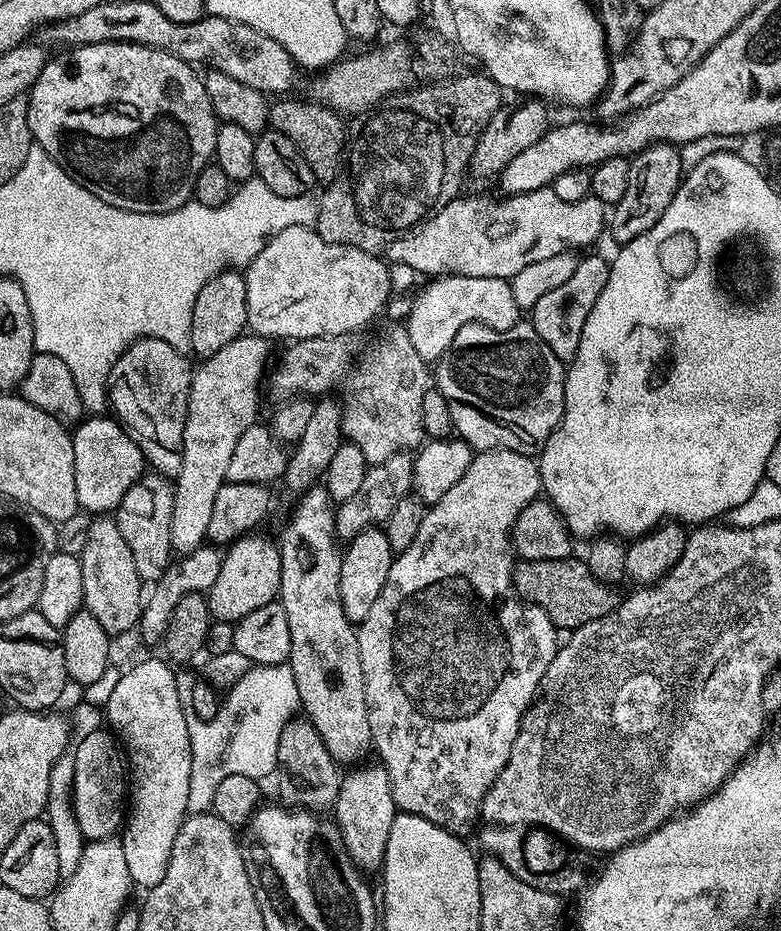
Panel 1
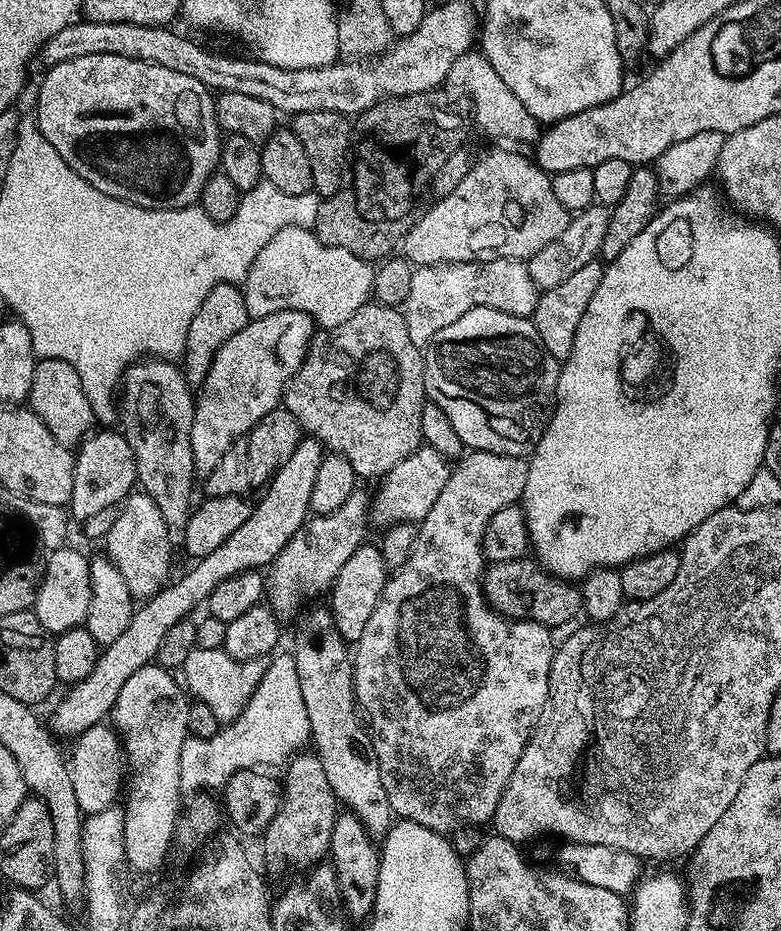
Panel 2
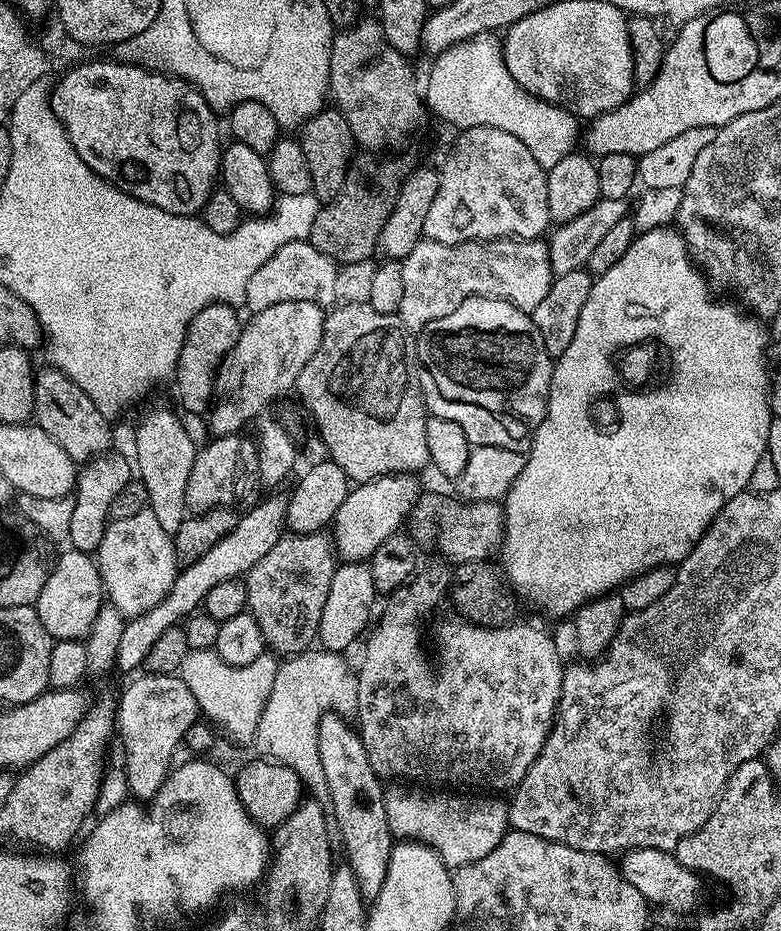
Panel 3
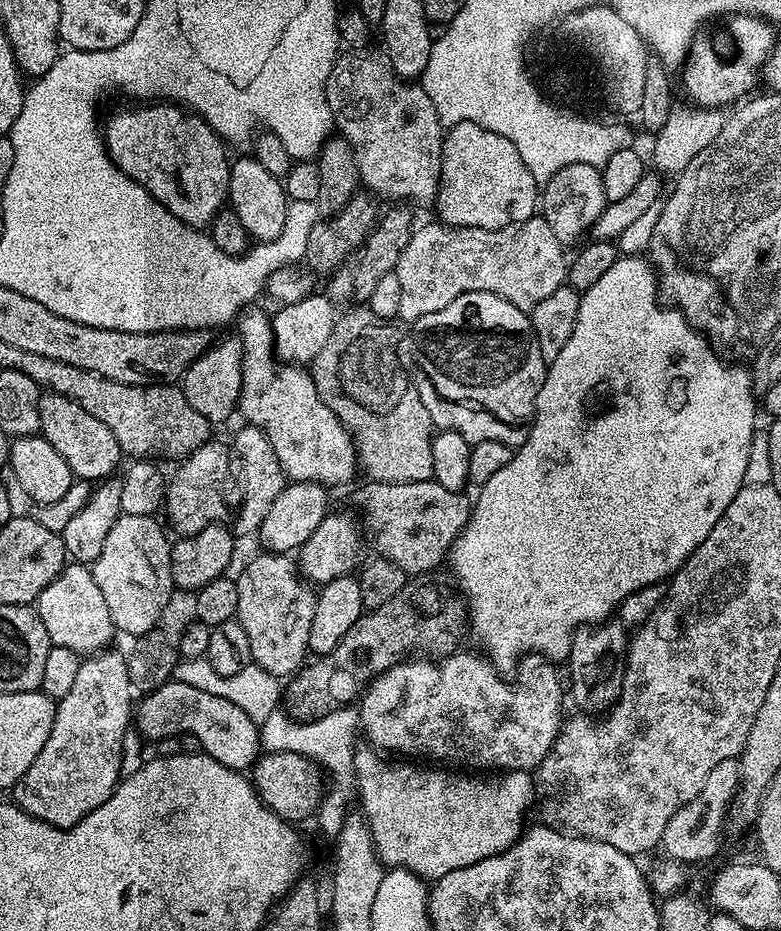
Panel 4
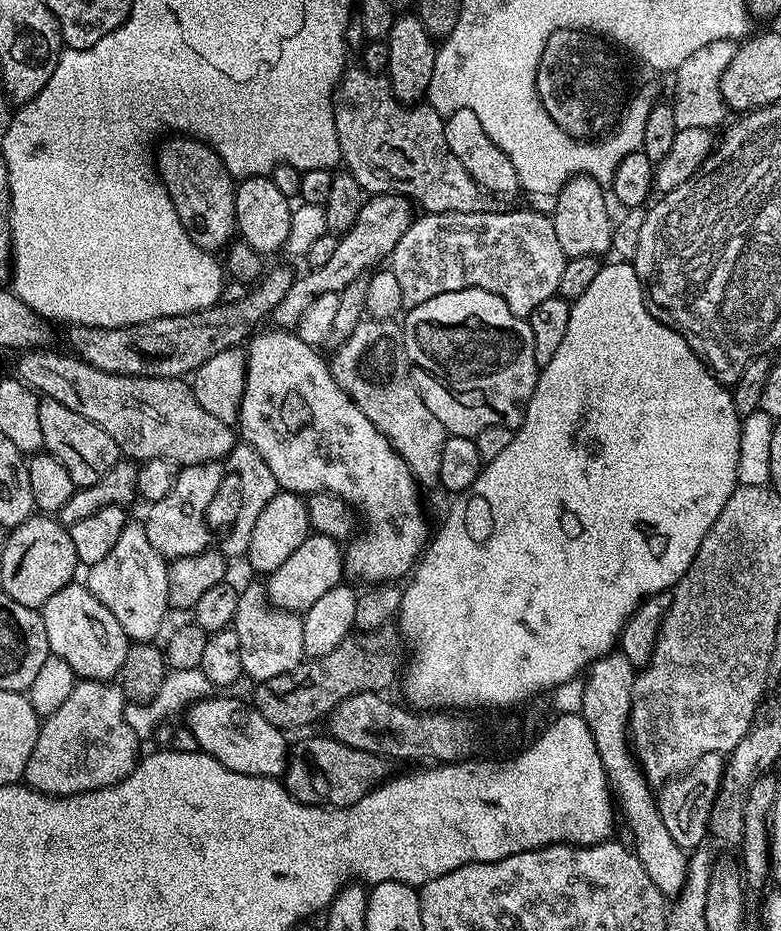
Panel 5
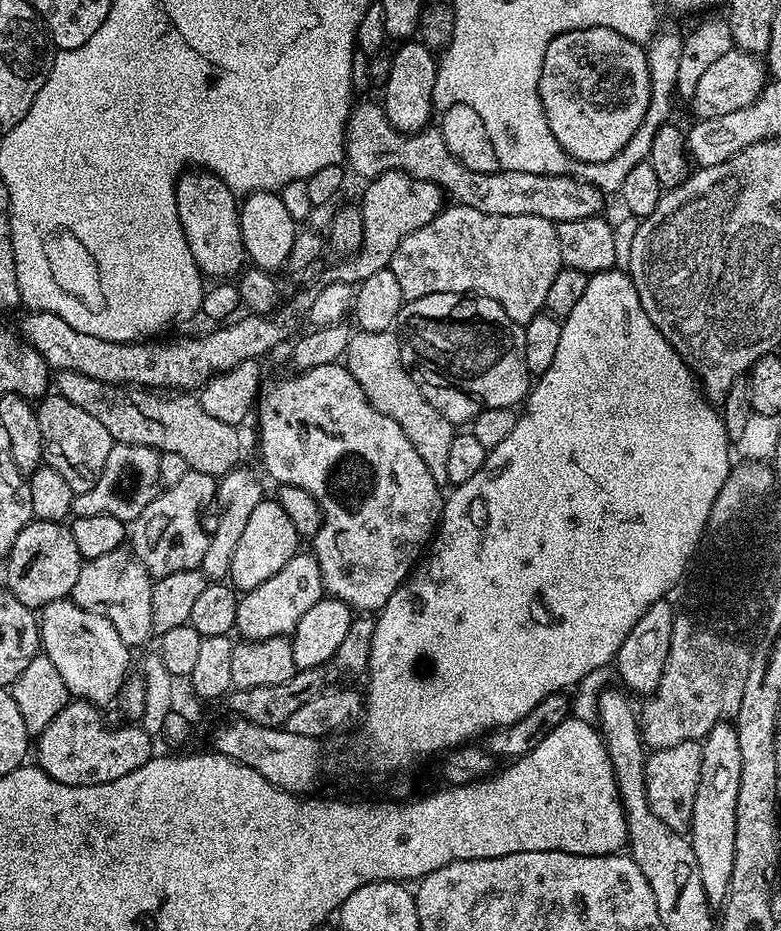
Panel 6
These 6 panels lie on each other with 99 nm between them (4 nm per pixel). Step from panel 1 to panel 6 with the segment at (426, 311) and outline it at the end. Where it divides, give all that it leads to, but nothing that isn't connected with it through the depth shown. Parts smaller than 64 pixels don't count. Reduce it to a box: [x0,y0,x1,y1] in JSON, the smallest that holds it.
[390,204,562,325]

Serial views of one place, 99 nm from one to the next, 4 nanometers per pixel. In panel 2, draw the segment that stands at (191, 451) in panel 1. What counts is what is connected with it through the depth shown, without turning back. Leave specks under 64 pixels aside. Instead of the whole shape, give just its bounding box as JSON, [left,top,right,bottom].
[190,310,314,474]

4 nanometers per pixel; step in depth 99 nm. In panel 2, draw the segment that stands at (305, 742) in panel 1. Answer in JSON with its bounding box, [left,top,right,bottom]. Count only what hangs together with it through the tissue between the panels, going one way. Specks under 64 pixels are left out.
[262,754,338,872]

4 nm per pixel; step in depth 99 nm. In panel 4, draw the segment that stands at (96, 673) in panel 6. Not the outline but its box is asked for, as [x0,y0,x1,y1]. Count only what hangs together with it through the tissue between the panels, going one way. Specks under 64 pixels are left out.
[35,563,114,654]

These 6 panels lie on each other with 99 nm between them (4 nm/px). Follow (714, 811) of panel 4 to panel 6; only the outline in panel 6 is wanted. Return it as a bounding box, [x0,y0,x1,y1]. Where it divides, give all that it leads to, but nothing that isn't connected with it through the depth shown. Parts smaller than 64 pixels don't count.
[644,740,703,834]

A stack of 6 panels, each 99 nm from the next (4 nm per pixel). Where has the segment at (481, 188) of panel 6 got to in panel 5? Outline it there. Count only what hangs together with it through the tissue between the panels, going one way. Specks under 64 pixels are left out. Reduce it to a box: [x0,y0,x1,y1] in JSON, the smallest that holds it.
[332,66,489,212]

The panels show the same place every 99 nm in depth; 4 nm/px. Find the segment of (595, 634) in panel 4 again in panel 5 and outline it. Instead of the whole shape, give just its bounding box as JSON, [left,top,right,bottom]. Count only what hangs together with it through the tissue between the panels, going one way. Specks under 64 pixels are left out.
[579,650,689,898]

